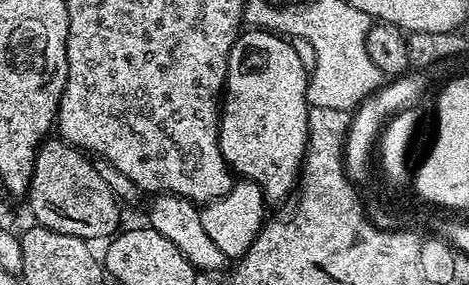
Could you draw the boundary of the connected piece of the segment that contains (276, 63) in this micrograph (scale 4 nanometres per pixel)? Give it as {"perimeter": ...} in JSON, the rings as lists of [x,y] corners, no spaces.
{"perimeter":[[[246,29],[237,35],[237,45],[231,48],[229,57],[229,75],[225,78],[225,89],[223,91],[223,105],[221,108],[221,151],[225,157],[225,163],[229,165],[234,175],[242,179],[254,182],[261,186],[261,193],[266,199],[277,202],[280,198],[285,198],[289,193],[294,193],[299,182],[299,175],[303,169],[305,152],[309,148],[309,111],[311,105],[308,100],[308,84],[310,71],[307,69],[306,59],[302,51],[292,46],[294,43],[288,37],[284,37],[273,30]]]}

